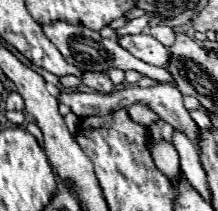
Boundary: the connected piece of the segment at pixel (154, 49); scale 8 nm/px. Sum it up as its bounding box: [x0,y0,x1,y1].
[118,34,168,66]

